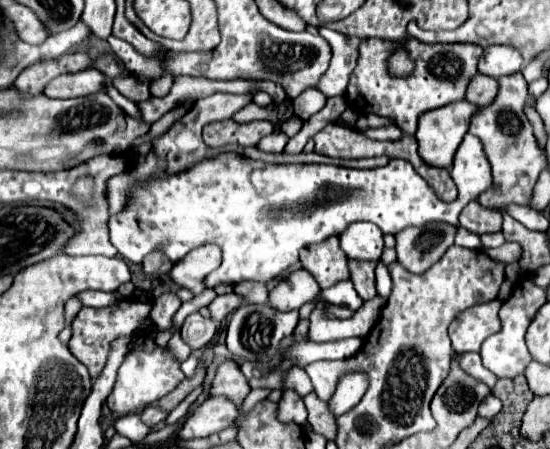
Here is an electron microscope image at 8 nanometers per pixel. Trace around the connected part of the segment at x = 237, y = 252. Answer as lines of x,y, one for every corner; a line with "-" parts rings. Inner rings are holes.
467,134
455,152
451,176
459,188
459,196
453,202
437,198
433,188
415,172
411,162
401,158
389,160
389,164
373,170
355,170
333,164
267,164
261,160
245,158
237,152
221,152
213,158
205,158
189,170
175,176
137,182
129,188
127,206
109,218
111,242
117,252
131,260
141,262
147,254
161,250
171,264
177,264
189,250
213,242
223,250
223,264
211,272
203,282
207,288
219,282
237,284
241,280
257,280
269,284
281,278
291,264
299,260
301,246
309,246
325,240
329,234
339,236
351,222
367,220
377,224
383,234
397,234
407,226
421,226
427,222
457,224
457,216
465,204
475,200
491,186
489,162
485,160
481,142
473,134

